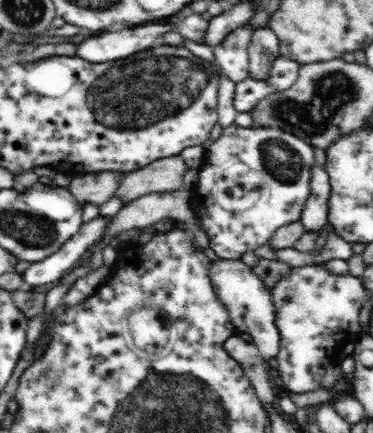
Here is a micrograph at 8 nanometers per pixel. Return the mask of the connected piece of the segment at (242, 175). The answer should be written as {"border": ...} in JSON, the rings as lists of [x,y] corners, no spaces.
{"border":[[[235,123],[222,128],[220,136],[208,146],[207,154],[205,157],[204,165],[199,169],[199,181],[197,182],[194,193],[200,197],[201,209],[196,211],[197,219],[199,219],[201,229],[209,236],[209,246],[215,251],[218,258],[222,259],[240,259],[242,253],[246,251],[253,252],[256,247],[260,245],[268,244],[268,241],[272,238],[272,233],[276,232],[276,229],[283,227],[283,225],[295,223],[301,221],[301,213],[304,209],[308,195],[311,193],[310,181],[311,181],[311,166],[314,163],[315,152],[313,145],[310,145],[307,141],[300,139],[293,133],[281,131],[281,129],[264,127],[264,128],[247,128],[240,127]]]}

